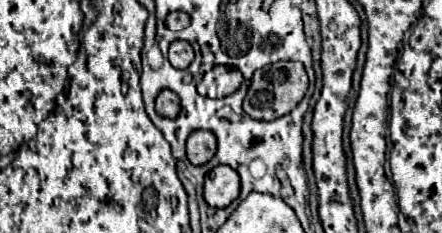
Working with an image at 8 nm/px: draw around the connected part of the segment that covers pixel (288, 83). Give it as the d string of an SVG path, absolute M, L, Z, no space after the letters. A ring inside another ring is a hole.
M275 62L273 66L265 66L253 74L251 86L243 102L243 110L255 120L277 120L289 114L301 102L307 86L309 78L301 62Z

